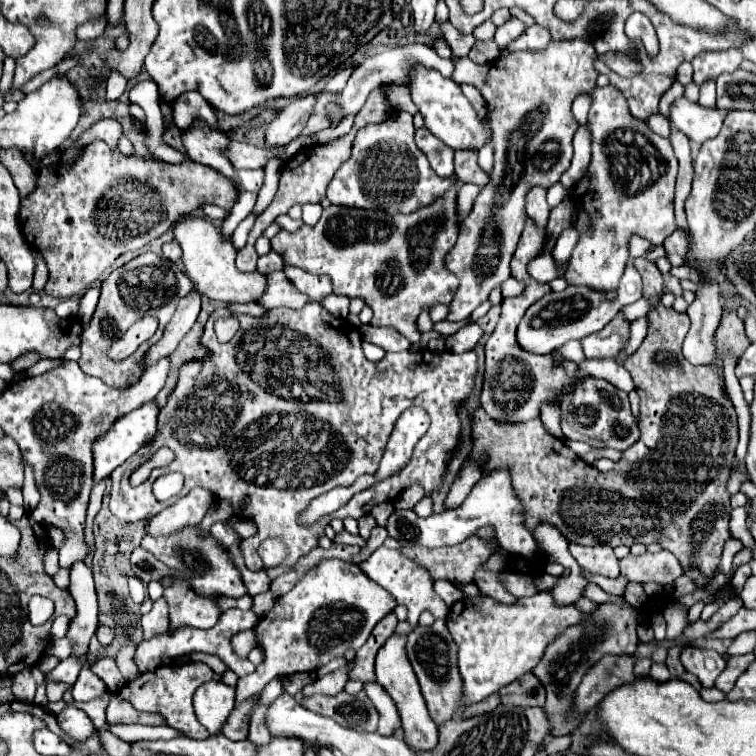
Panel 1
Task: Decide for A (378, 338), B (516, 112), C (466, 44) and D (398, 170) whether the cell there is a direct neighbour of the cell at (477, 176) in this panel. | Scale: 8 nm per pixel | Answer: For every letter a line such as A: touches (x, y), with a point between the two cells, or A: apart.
A: apart
B: touches (488, 182)
C: apart
D: touches (459, 179)

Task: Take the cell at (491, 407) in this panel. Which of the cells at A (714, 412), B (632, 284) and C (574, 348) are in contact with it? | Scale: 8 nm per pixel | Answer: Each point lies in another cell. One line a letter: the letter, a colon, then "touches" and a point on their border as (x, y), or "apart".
A: touches (504, 422)
B: touches (517, 329)
C: touches (564, 359)

